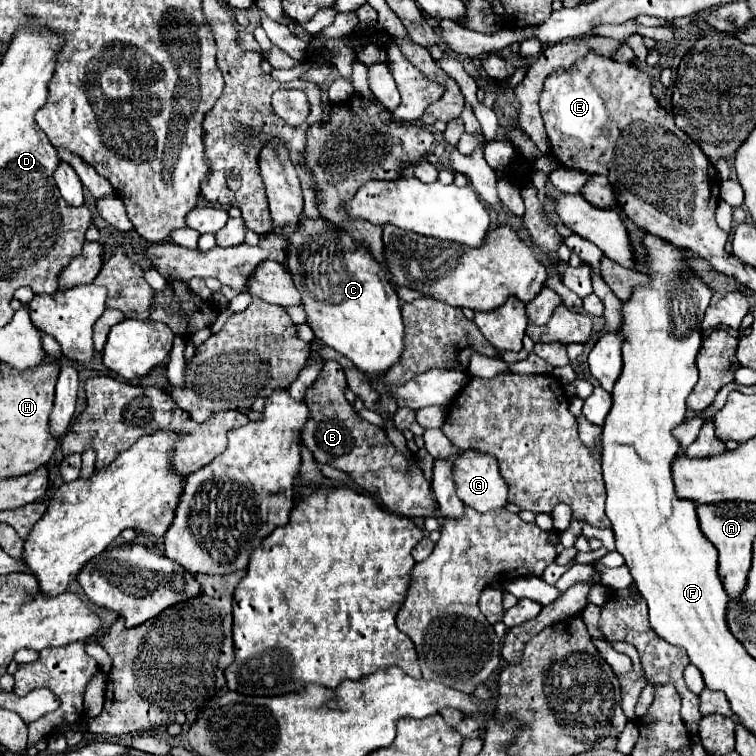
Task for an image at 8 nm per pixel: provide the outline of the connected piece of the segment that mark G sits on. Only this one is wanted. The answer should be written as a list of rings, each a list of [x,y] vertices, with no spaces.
[[[474,449],[464,451],[456,461],[456,491],[458,497],[480,513],[504,509],[508,503],[508,483],[502,477],[492,455]]]

